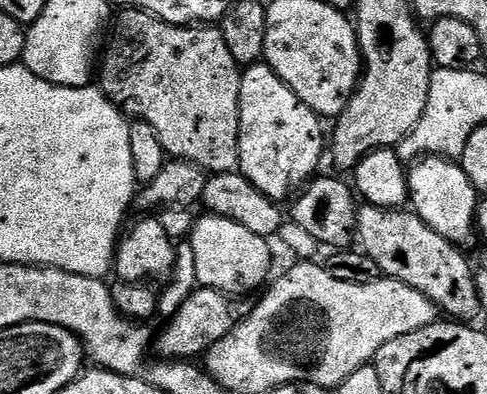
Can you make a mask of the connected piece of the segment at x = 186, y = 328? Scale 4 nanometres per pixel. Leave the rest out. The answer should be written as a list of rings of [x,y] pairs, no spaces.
[[[198,286],[189,294],[187,301],[183,301],[181,308],[168,316],[166,323],[169,324],[162,329],[161,336],[155,339],[156,354],[158,351],[161,354],[158,356],[165,361],[193,361],[204,356],[213,348],[215,341],[223,341],[223,337],[227,337],[227,333],[231,333],[231,329],[235,329],[235,325],[249,314],[250,304],[245,303],[248,302],[234,302],[222,291]]]

